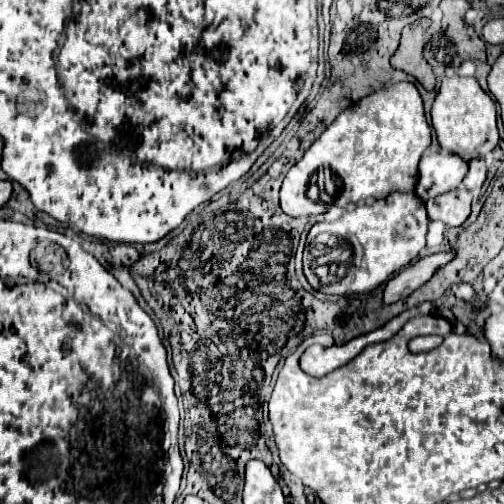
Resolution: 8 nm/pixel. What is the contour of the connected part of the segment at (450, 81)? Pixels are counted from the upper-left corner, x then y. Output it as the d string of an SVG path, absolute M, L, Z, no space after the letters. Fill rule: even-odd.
M462 75L444 77L430 115L440 147L462 157L464 161L482 159L498 145L496 105L488 97L488 93L480 89L474 77L462 77Z

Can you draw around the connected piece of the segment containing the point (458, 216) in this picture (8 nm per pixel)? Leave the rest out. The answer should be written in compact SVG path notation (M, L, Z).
M458 187L456 191L448 191L448 195L440 195L440 199L428 201L426 209L430 219L438 219L450 227L458 227L468 219L470 203L472 203L470 191Z

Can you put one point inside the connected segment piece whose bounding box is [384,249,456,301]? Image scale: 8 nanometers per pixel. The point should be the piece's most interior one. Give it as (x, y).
(408, 280)

